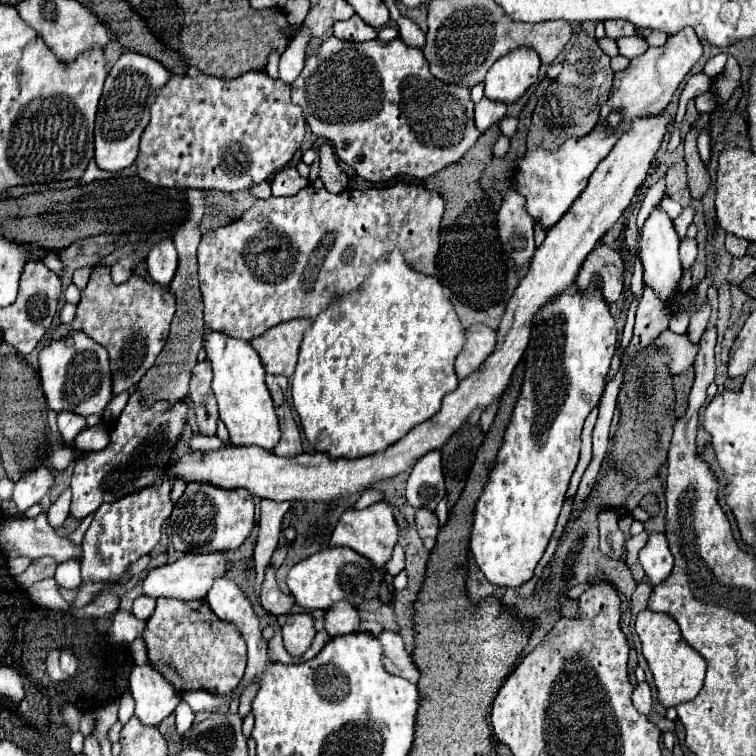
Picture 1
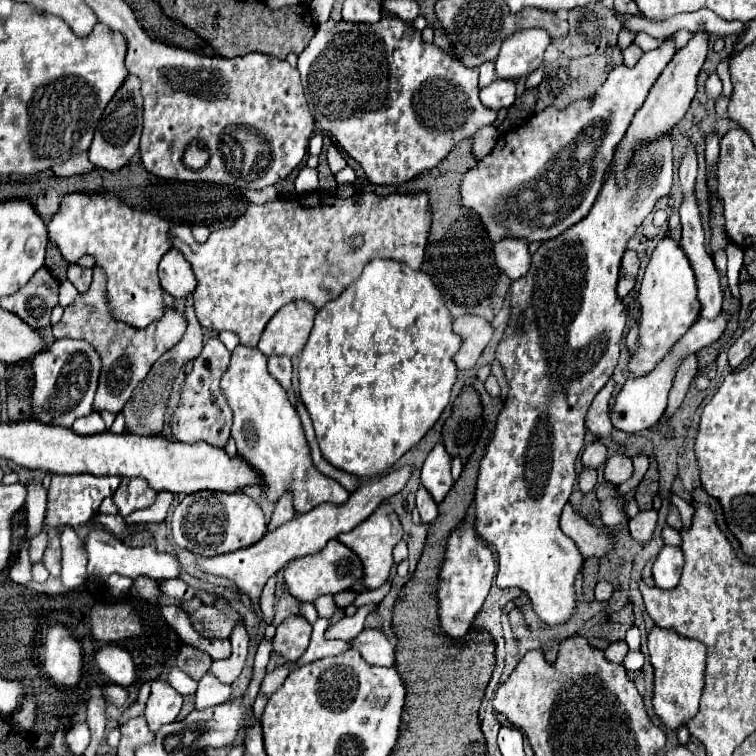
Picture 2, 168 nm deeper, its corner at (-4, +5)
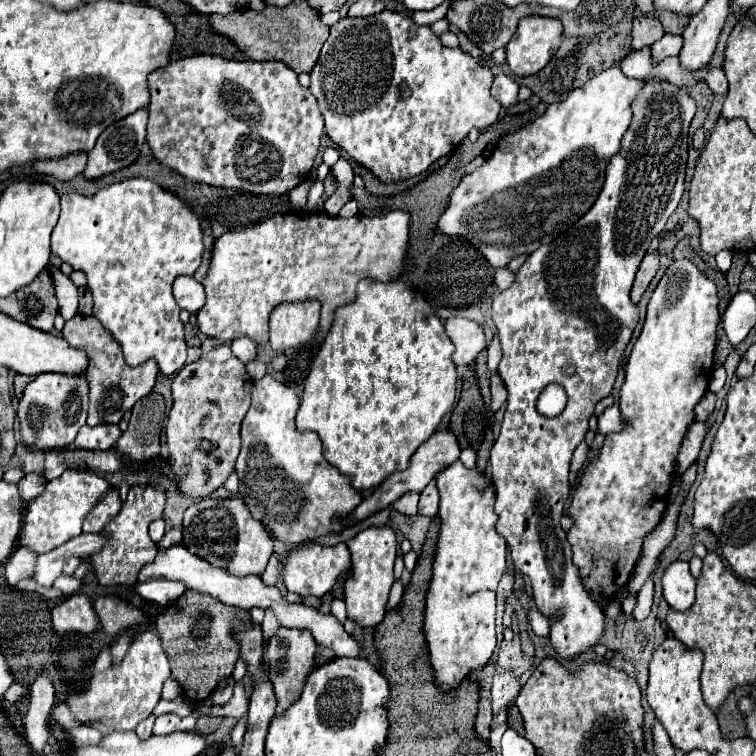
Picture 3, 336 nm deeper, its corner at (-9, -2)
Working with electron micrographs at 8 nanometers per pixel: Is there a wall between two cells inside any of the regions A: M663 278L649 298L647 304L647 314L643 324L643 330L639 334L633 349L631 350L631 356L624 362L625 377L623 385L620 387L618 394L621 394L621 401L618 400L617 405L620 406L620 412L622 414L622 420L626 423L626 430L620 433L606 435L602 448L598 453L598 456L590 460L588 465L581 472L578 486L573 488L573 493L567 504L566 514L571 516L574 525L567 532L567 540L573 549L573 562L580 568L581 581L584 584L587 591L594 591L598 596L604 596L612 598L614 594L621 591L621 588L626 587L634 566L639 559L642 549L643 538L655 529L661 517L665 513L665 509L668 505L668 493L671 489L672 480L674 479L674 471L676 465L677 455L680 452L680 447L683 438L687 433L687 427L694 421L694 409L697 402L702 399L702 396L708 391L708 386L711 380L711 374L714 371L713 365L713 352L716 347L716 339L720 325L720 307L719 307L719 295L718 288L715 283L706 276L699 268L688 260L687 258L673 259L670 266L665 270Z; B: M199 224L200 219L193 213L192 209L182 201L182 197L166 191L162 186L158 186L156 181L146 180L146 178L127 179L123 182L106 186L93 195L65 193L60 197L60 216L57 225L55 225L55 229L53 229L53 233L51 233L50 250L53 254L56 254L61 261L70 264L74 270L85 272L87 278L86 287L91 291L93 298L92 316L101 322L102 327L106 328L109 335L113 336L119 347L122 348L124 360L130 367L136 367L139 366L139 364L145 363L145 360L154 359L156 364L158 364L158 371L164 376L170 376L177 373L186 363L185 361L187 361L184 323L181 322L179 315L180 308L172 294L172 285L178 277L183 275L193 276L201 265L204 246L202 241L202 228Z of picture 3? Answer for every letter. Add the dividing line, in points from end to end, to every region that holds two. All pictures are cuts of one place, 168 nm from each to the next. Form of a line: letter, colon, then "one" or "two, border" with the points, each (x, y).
A: one
B: one

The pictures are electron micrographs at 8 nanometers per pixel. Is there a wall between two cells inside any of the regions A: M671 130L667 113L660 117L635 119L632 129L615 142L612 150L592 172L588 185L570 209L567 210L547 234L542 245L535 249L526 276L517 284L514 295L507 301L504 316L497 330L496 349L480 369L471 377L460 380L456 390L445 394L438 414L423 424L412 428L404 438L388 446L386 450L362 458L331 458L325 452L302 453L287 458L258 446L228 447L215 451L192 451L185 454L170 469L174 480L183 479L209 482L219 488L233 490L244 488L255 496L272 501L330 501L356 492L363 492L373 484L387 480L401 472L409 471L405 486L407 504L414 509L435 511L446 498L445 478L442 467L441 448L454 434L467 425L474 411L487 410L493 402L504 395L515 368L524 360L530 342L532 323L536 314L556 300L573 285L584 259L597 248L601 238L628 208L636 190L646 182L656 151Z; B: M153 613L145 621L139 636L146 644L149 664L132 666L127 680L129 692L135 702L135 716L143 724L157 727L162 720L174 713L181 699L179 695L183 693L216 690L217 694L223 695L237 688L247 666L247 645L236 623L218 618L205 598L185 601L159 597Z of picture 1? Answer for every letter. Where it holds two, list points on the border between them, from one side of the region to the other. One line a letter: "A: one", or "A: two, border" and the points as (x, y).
A: two, border (440, 451), (437, 449), (428, 451), (409, 471)
B: two, border (148, 664), (164, 680), (179, 694)

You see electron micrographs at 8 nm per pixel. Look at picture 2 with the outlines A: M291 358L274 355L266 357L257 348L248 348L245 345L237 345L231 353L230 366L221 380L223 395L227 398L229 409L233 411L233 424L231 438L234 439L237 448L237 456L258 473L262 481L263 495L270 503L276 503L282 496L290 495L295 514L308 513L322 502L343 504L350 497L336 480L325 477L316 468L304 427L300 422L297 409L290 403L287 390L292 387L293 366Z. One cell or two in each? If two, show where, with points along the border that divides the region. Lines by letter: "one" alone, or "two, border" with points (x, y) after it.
A: two, border (267, 357), (267, 370), (287, 389)

